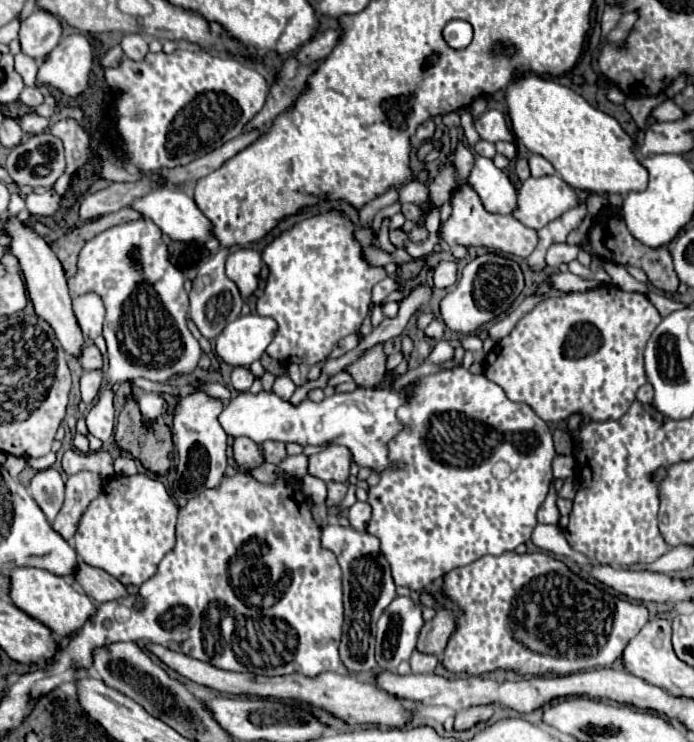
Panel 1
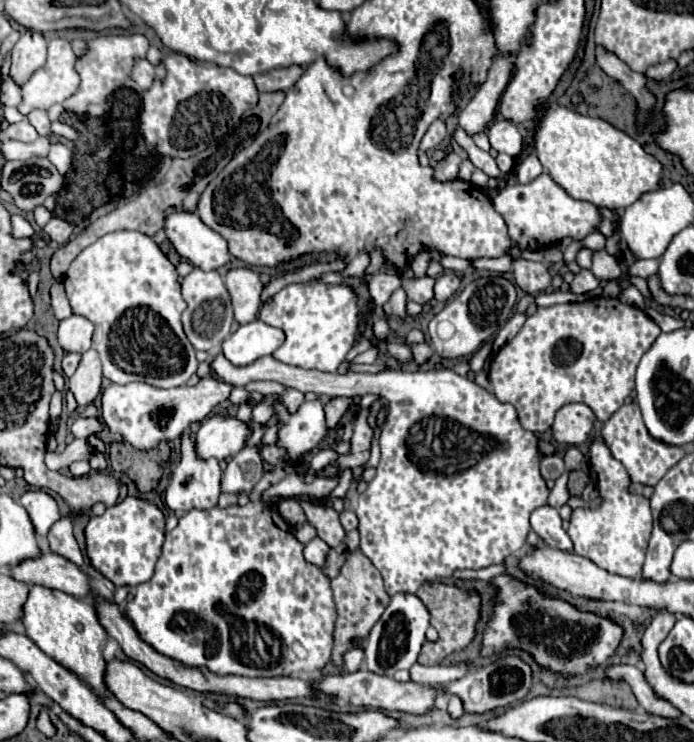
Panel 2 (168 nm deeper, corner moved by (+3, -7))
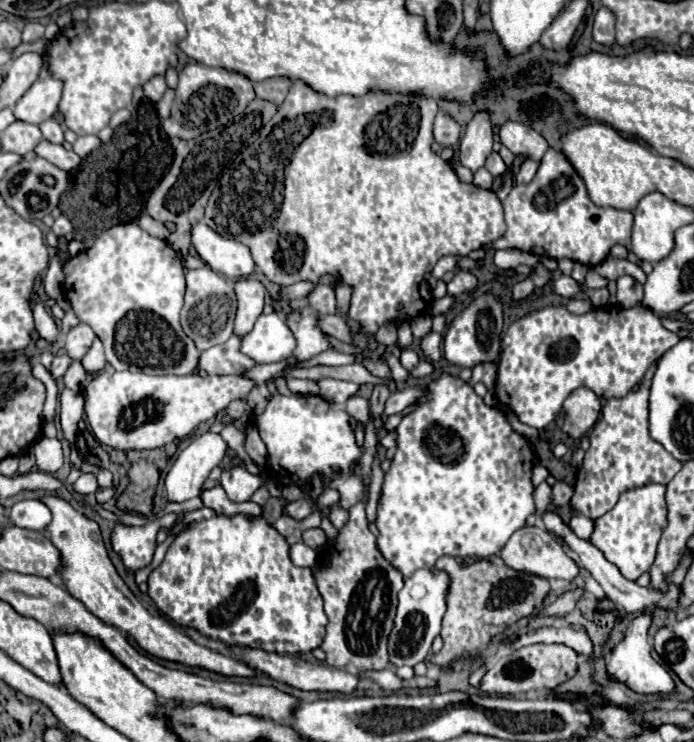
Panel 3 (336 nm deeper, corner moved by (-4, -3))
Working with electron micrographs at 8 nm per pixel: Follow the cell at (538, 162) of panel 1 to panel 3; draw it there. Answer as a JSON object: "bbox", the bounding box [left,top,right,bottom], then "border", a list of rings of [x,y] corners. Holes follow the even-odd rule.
{"bbox":[516,159,538,183],"border":[[[526,159],[524,163],[522,163],[522,167],[520,167],[520,171],[516,173],[516,183],[528,183],[528,181],[532,181],[532,177],[536,175],[536,169],[538,169],[538,161],[530,161],[530,159]]]}

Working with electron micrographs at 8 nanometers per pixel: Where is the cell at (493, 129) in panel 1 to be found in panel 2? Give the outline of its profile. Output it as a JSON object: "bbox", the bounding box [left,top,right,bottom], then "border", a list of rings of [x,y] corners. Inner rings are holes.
{"bbox":[487,119,523,157],"border":[[[505,119],[493,121],[487,129],[487,135],[489,135],[489,143],[495,151],[507,153],[511,157],[519,155],[521,145],[523,145],[523,137],[511,121],[505,121]]]}

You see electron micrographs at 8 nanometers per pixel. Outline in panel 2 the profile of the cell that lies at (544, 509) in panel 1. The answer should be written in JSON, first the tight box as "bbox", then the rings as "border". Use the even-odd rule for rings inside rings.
{"bbox":[531,505,573,551],"border":[[[549,505],[535,509],[531,513],[531,529],[539,537],[543,537],[549,547],[561,549],[561,551],[573,551],[573,543],[561,525],[561,517],[557,509]]]}

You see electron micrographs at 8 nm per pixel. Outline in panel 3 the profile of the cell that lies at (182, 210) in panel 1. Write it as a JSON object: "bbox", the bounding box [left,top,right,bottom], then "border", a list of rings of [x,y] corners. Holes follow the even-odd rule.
{"bbox":[192,223,256,279],"border":[[[198,223],[192,229],[192,245],[214,271],[224,273],[226,277],[246,279],[256,273],[254,259],[246,245],[242,245],[240,241],[220,237],[204,223]]]}

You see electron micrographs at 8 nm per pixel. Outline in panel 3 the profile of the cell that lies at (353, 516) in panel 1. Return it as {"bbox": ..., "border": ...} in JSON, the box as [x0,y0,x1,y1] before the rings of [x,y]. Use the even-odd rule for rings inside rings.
{"bbox":[328,505,348,531],"border":[[[330,505],[330,515],[328,515],[328,519],[330,519],[330,523],[340,531],[340,529],[346,525],[346,521],[348,521],[348,513],[344,513],[344,509],[340,509],[338,505]]]}

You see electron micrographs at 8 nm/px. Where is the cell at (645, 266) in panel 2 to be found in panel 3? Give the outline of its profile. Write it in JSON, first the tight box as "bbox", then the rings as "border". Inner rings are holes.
{"bbox":[616,275,642,309],"border":[[[628,275],[620,277],[618,289],[616,289],[616,299],[618,299],[618,305],[624,309],[642,305],[642,285]]]}

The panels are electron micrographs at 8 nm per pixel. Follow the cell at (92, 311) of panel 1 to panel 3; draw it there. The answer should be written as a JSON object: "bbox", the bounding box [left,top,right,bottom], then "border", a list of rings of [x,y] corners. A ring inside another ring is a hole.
{"bbox":[64,323,94,361],"border":[[[84,323],[76,325],[76,327],[70,329],[70,333],[66,335],[64,347],[66,347],[68,357],[70,357],[72,361],[80,361],[80,359],[86,355],[86,351],[90,349],[92,341],[94,341],[92,329],[90,329],[88,325],[84,325]]]}

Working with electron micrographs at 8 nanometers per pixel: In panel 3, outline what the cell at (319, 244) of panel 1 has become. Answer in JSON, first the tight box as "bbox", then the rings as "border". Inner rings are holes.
{"bbox":[286,305,330,359],"border":[[[310,305],[302,307],[300,311],[292,311],[286,317],[286,323],[296,337],[296,349],[294,349],[296,359],[310,359],[330,349],[326,335],[316,325],[316,317],[318,313]]]}

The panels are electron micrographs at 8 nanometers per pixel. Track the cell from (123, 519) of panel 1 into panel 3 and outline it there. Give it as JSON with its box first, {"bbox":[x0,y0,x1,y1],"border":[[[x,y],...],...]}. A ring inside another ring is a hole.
{"bbox":[112,523,160,573],"border":[[[146,523],[144,527],[116,525],[112,533],[112,547],[122,557],[126,569],[136,573],[152,561],[158,529],[160,527],[156,523]]]}

